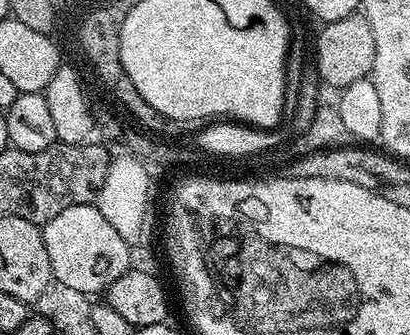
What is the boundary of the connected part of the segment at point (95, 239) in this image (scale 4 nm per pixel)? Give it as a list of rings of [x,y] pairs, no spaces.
[[[96,205],[63,208],[59,216],[45,223],[43,233],[54,279],[86,296],[100,295],[131,268],[129,243],[115,232],[115,228],[111,228],[107,216],[103,216]]]

